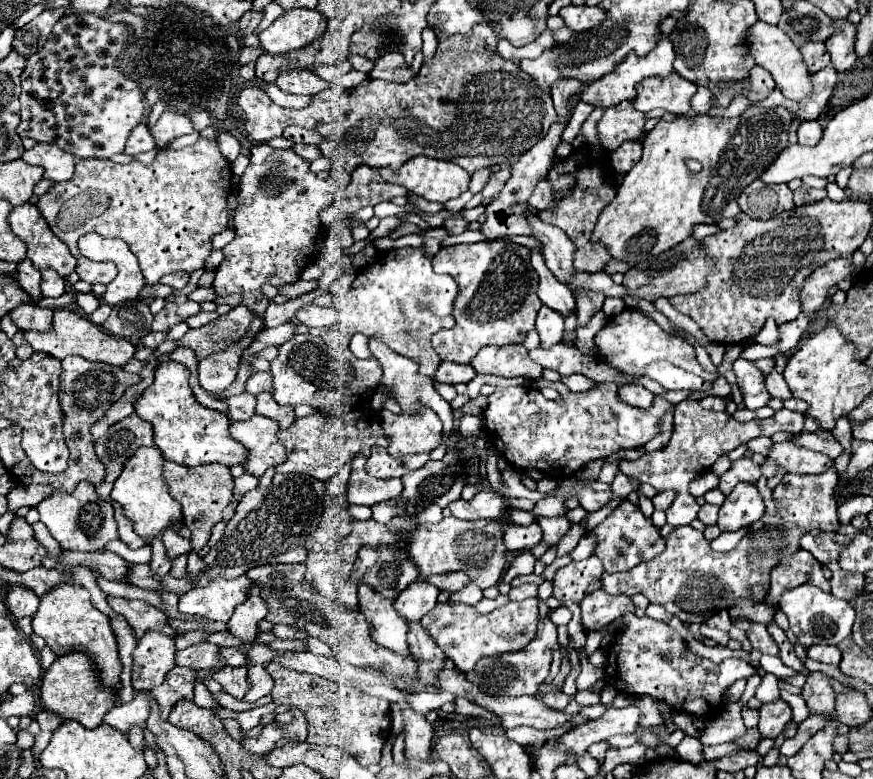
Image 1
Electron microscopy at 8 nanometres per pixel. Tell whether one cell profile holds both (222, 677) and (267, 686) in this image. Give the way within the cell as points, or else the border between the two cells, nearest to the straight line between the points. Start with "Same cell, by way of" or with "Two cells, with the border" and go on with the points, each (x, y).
Two cells, with the border (243, 699), (251, 687), (250, 681), (248, 681), (248, 668)

